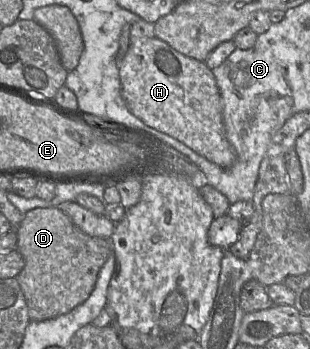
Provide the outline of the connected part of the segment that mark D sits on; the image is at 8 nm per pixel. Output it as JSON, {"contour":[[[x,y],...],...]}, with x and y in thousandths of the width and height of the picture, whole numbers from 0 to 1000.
{"contour":[[[187,593],[90,605],[52,656],[55,716],[77,742],[77,765],[52,797],[97,920],[142,920],[210,900],[290,848],[323,771],[365,719],[358,682],[271,668]]]}

